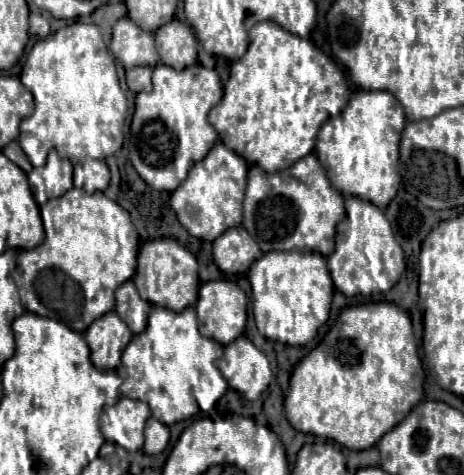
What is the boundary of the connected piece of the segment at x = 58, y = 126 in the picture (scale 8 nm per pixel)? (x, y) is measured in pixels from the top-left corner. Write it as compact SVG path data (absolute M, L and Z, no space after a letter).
M82 22L64 26L38 40L22 66L20 80L34 96L34 112L22 120L18 142L32 167L40 166L32 168L28 180L36 202L43 205L52 199L48 198L42 178L42 168L52 148L56 148L54 152L58 152L60 158L68 158L72 164L86 158L104 160L122 148L126 94L118 84L116 62L102 40L100 28Z

